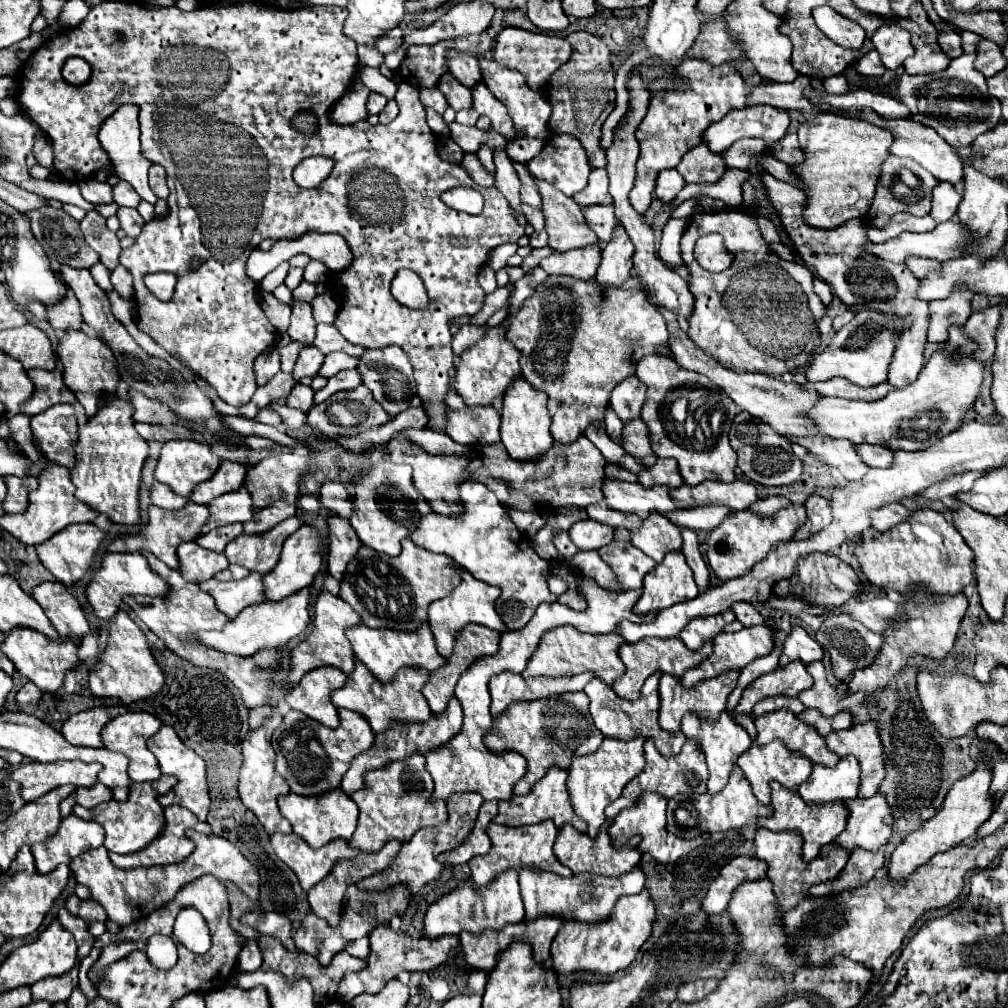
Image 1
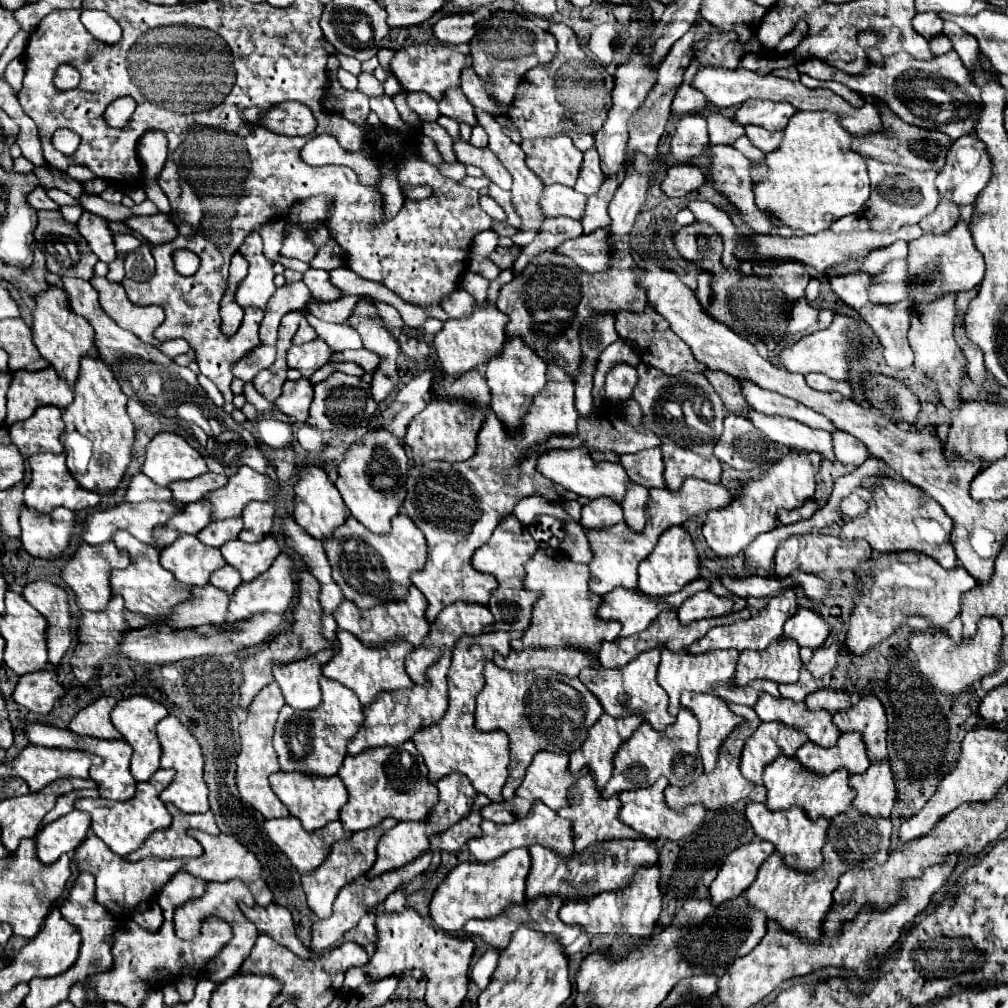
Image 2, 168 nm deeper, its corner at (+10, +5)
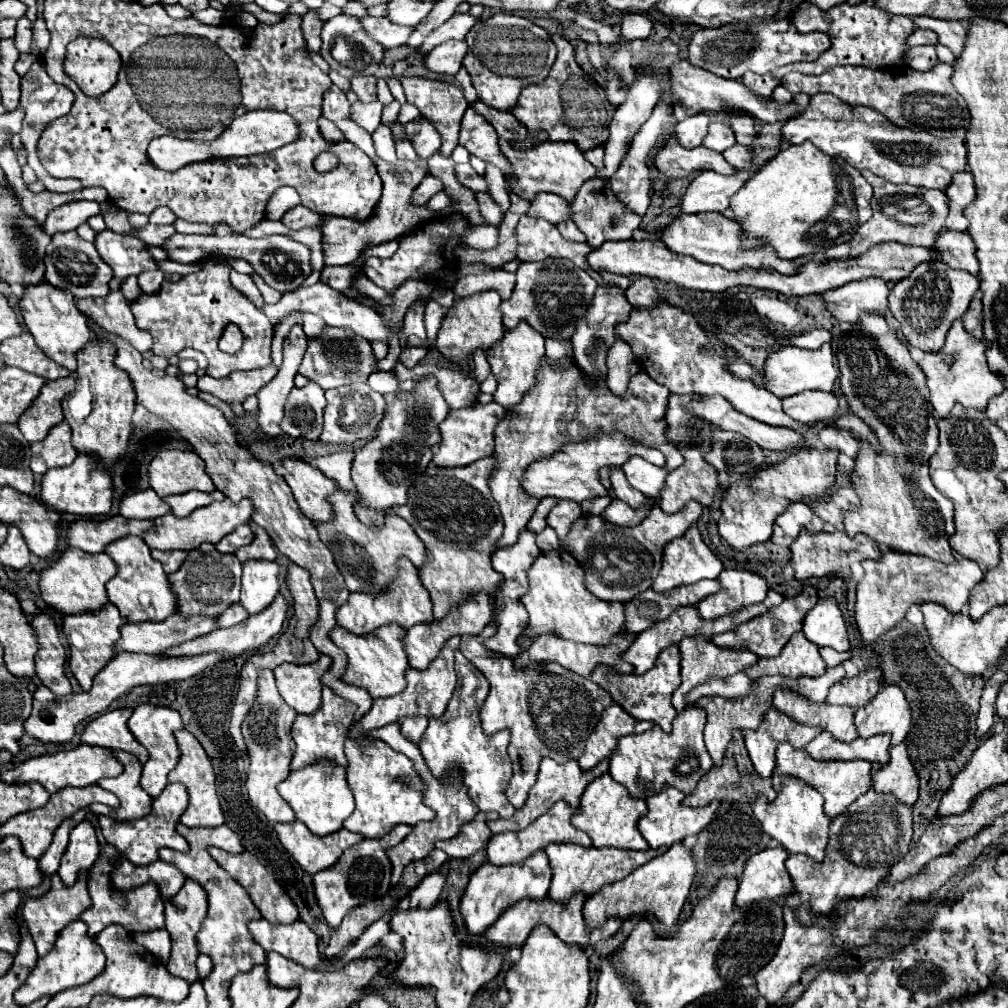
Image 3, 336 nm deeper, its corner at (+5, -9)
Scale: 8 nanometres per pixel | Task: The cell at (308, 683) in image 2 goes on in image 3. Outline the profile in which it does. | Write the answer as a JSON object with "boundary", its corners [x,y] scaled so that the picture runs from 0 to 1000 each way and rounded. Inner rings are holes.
{"boundary":[[[317,651],[313,657],[302,661],[278,659],[272,665],[272,671],[278,690],[284,694],[284,698],[290,700],[296,708],[313,706],[319,696],[317,673],[327,663],[327,659],[329,655],[325,651]]]}

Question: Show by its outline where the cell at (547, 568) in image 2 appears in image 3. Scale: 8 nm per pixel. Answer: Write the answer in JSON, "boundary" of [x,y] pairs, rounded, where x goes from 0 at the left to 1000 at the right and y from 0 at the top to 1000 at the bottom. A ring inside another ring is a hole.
{"boundary":[[[562,546],[536,550],[524,565],[526,585],[516,593],[526,609],[526,619],[520,629],[528,635],[536,629],[552,629],[560,635],[577,639],[605,639],[609,629],[617,625],[619,603],[617,599],[597,597],[579,579],[579,567],[571,554]]]}

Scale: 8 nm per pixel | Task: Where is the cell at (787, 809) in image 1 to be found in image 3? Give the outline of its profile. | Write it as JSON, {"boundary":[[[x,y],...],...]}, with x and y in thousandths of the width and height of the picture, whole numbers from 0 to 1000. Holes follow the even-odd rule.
{"boundary":[[[774,738],[770,744],[770,762],[766,766],[766,780],[770,786],[776,782],[778,772],[792,772],[810,782],[817,790],[817,806],[819,810],[827,812],[841,804],[841,800],[861,786],[863,782],[863,762],[865,758],[859,754],[845,754],[845,756],[810,756],[798,744],[788,744],[784,738]]]}

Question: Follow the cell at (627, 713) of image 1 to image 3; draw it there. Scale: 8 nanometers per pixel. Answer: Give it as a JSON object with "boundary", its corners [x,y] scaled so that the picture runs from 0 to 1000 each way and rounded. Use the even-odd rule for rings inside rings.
{"boundary":[[[663,641],[659,647],[655,647],[655,651],[651,655],[651,661],[647,665],[639,667],[637,671],[629,671],[629,669],[613,671],[613,669],[605,667],[603,661],[593,661],[587,667],[585,673],[595,683],[599,683],[607,690],[607,694],[611,698],[619,700],[621,706],[629,714],[647,714],[659,726],[667,726],[667,714],[671,712],[671,704],[669,704],[665,692],[667,692],[667,687],[675,679],[675,651],[673,651],[673,643],[671,641]]]}

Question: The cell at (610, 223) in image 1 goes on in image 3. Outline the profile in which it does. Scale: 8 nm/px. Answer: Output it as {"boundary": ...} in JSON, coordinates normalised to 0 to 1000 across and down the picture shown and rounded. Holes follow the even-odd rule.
{"boundary":[[[538,190],[536,194],[532,194],[532,198],[528,198],[524,214],[540,216],[548,222],[563,220],[563,218],[567,218],[567,202],[563,198],[560,198],[558,194],[548,194],[548,192]]]}

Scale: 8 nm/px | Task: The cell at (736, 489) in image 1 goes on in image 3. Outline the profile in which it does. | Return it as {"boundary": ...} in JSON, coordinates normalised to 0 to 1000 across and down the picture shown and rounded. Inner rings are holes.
{"boundary":[[[685,496],[675,508],[661,510],[655,502],[647,502],[645,510],[629,524],[615,524],[601,520],[595,512],[577,510],[565,524],[562,534],[562,544],[569,550],[581,569],[581,583],[599,597],[621,599],[635,587],[643,585],[653,571],[657,562],[657,546],[669,534],[679,532],[679,528],[696,512],[698,502]],[[611,563],[617,569],[617,575],[605,575],[603,565]]]}

